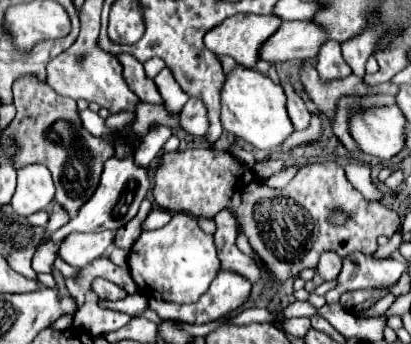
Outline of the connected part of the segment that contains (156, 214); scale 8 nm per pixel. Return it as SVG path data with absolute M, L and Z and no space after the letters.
M155 208L149 212L149 216L145 218L145 222L141 224L143 230L151 230L151 228L161 228L163 224L167 224L171 220L171 214L163 208Z

